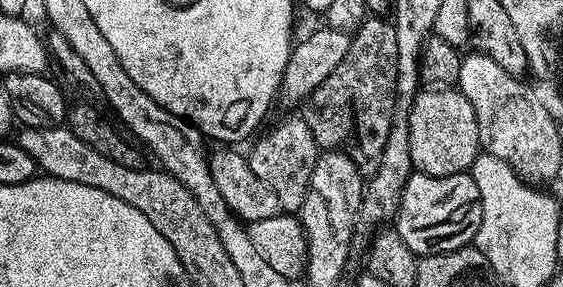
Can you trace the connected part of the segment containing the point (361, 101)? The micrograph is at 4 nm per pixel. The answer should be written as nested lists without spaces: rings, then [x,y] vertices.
[[[366,16],[361,28],[352,34],[347,55],[343,55],[343,63],[339,63],[339,67],[335,67],[335,71],[331,71],[323,83],[319,83],[303,109],[303,118],[314,135],[315,143],[325,151],[344,146],[362,175],[372,175],[383,159],[383,147],[387,147],[387,135],[393,126],[393,109],[397,105],[398,63],[399,47],[395,43],[395,27],[380,16]]]

